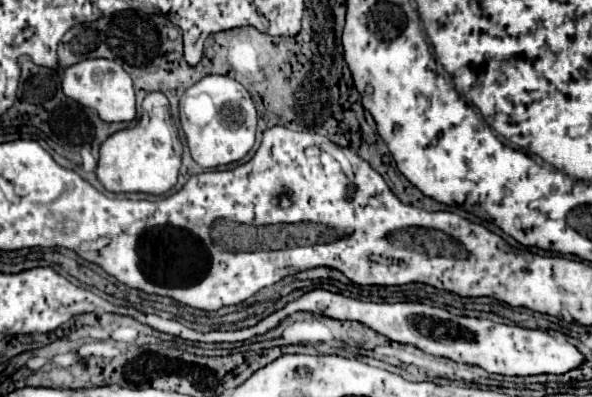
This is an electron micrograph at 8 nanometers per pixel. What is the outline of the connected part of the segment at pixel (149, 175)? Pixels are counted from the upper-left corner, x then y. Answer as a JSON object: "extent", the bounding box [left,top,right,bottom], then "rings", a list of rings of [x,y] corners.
{"extent":[97,93,183,193],"rings":[[[149,93],[143,101],[143,115],[133,129],[113,133],[99,149],[97,177],[113,193],[167,193],[175,183],[181,167],[183,149],[175,123],[171,121],[169,101],[163,93]]]}

